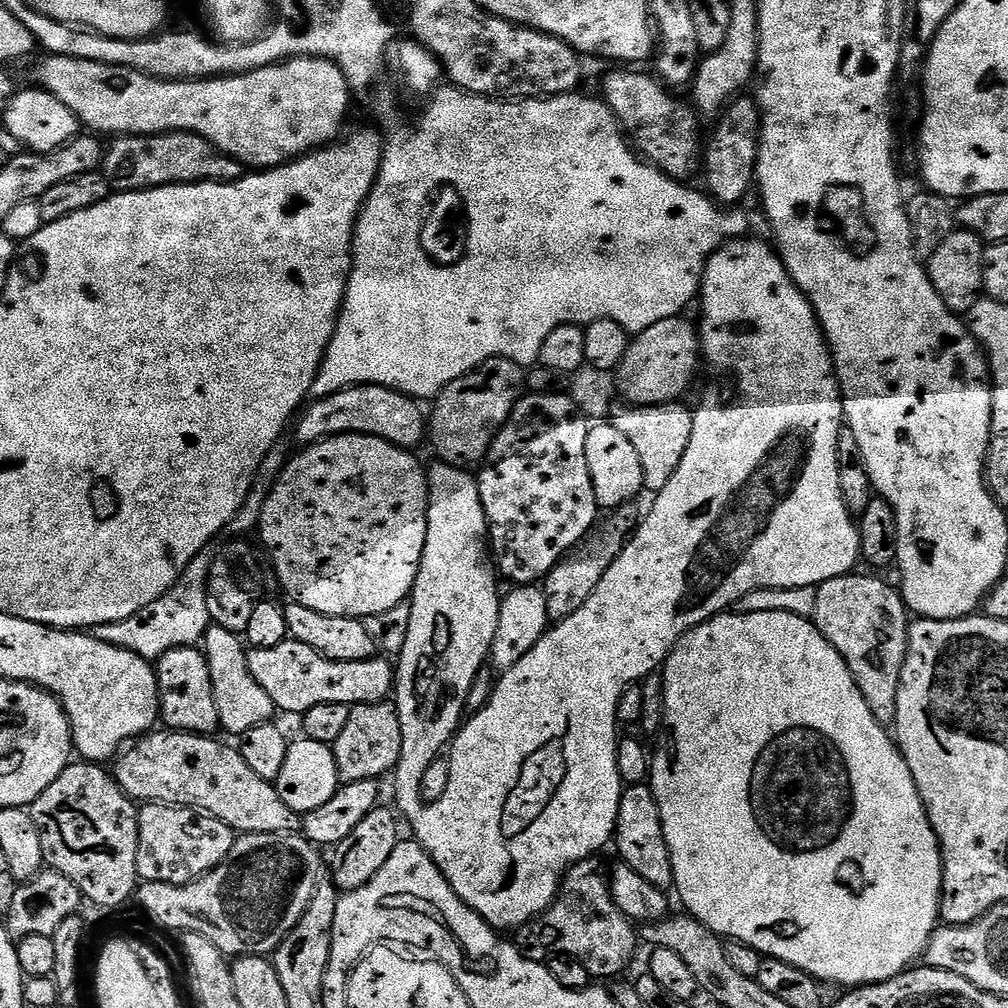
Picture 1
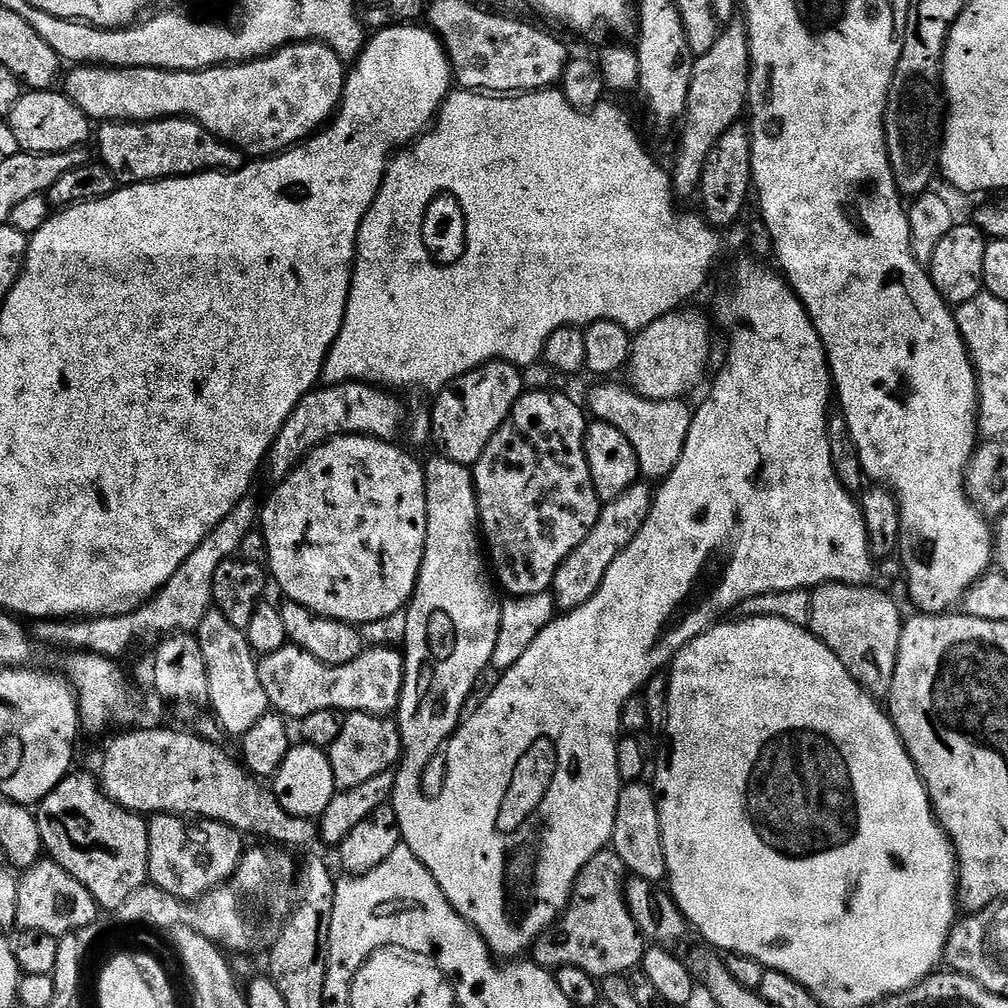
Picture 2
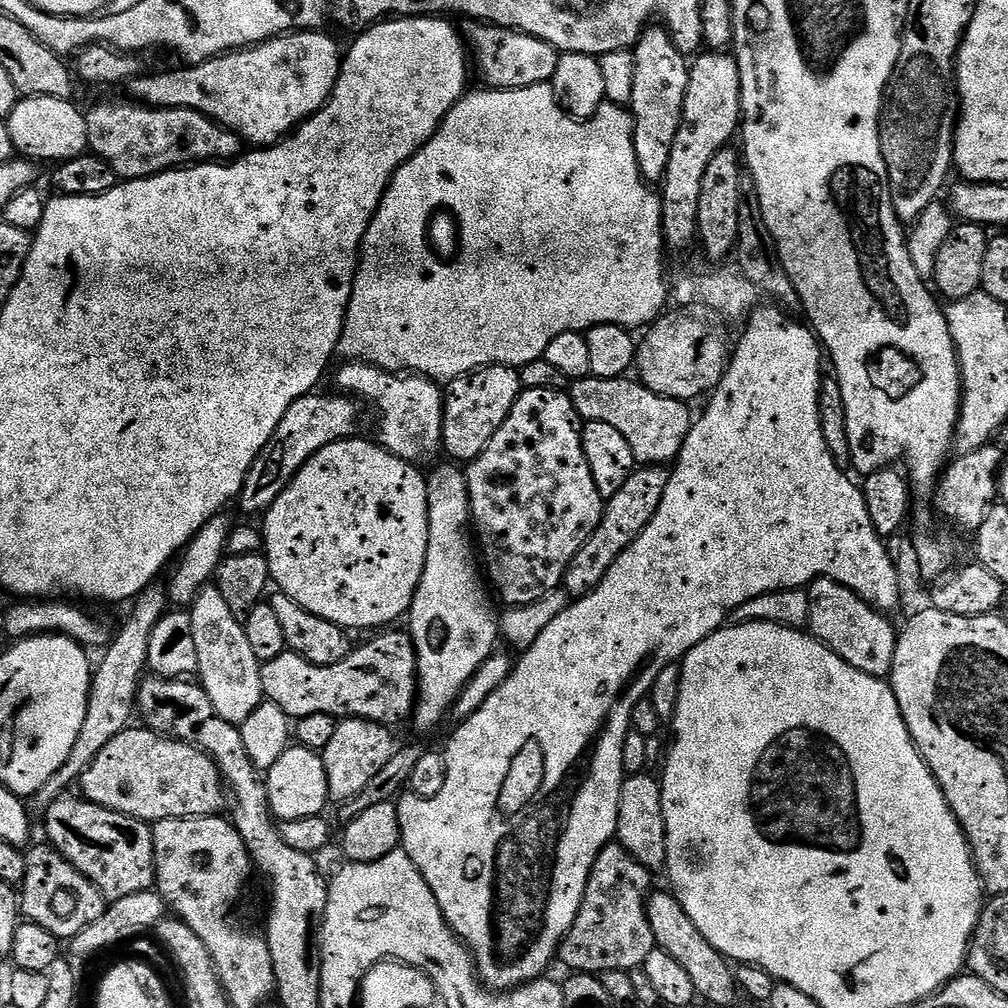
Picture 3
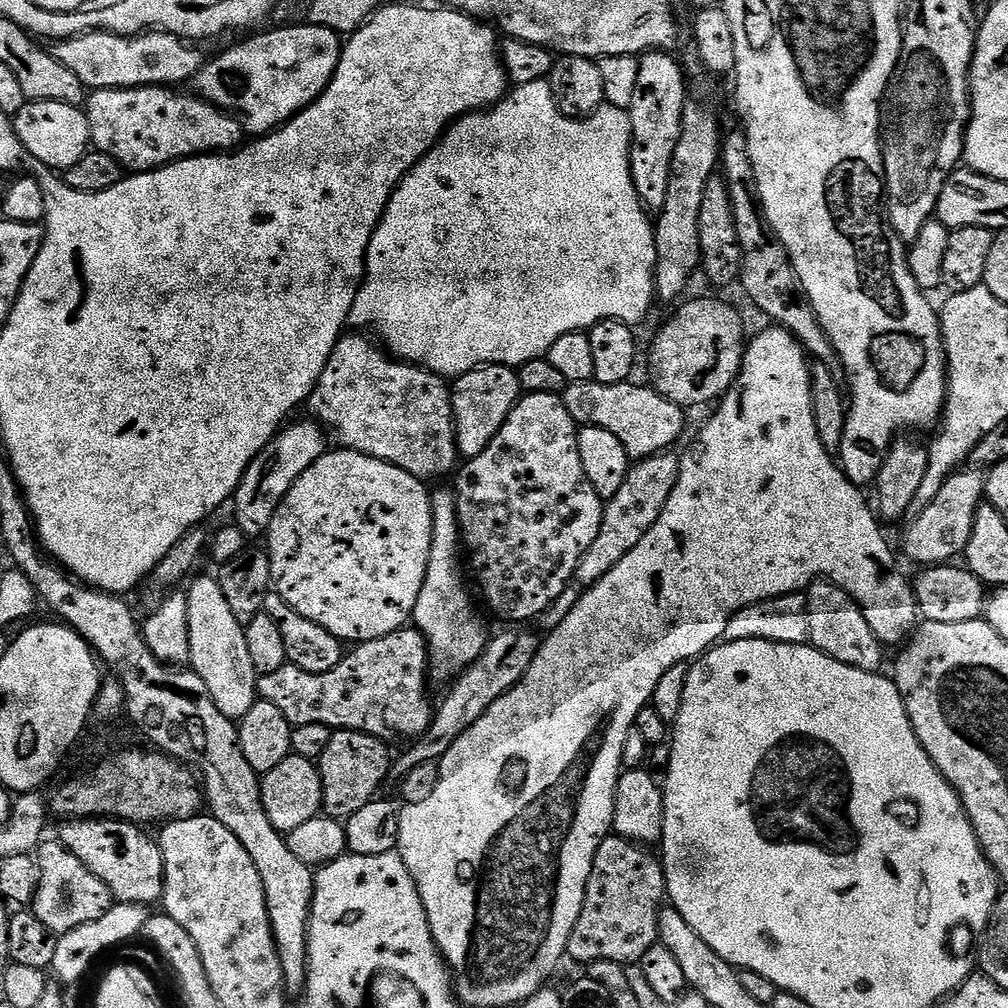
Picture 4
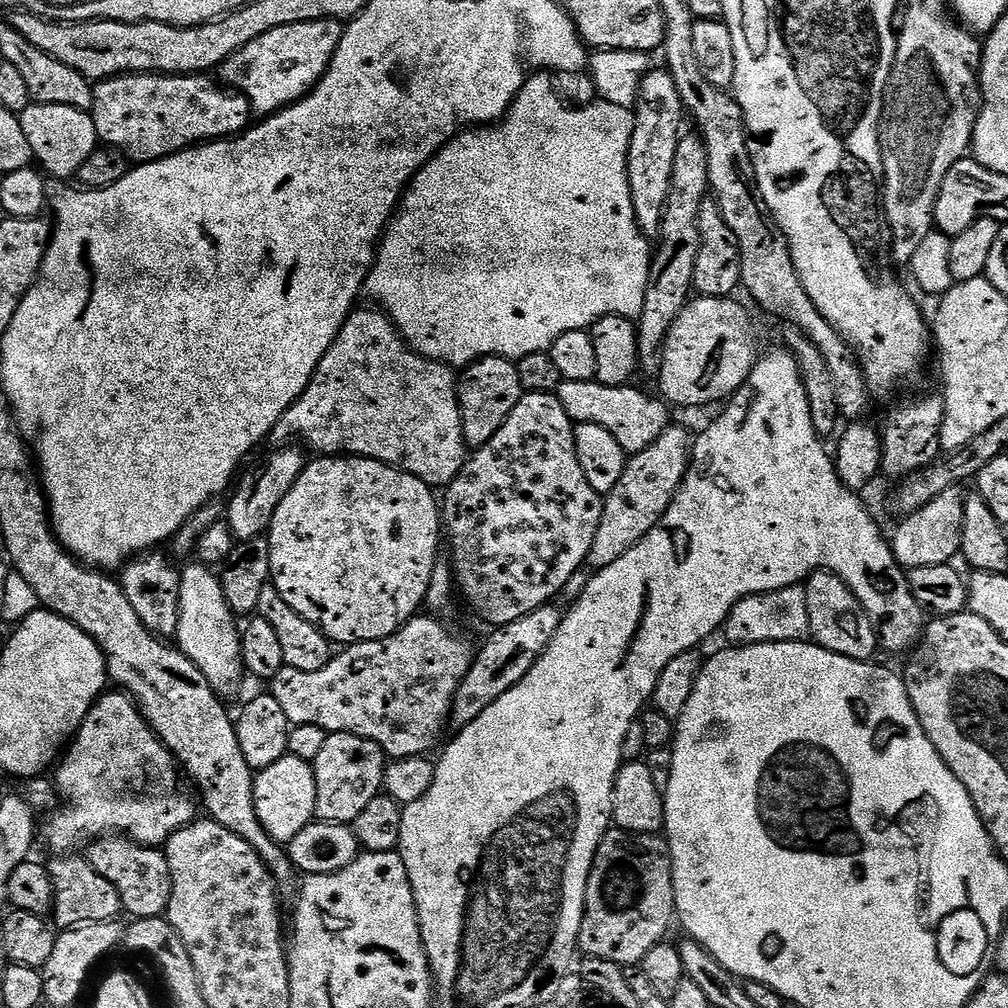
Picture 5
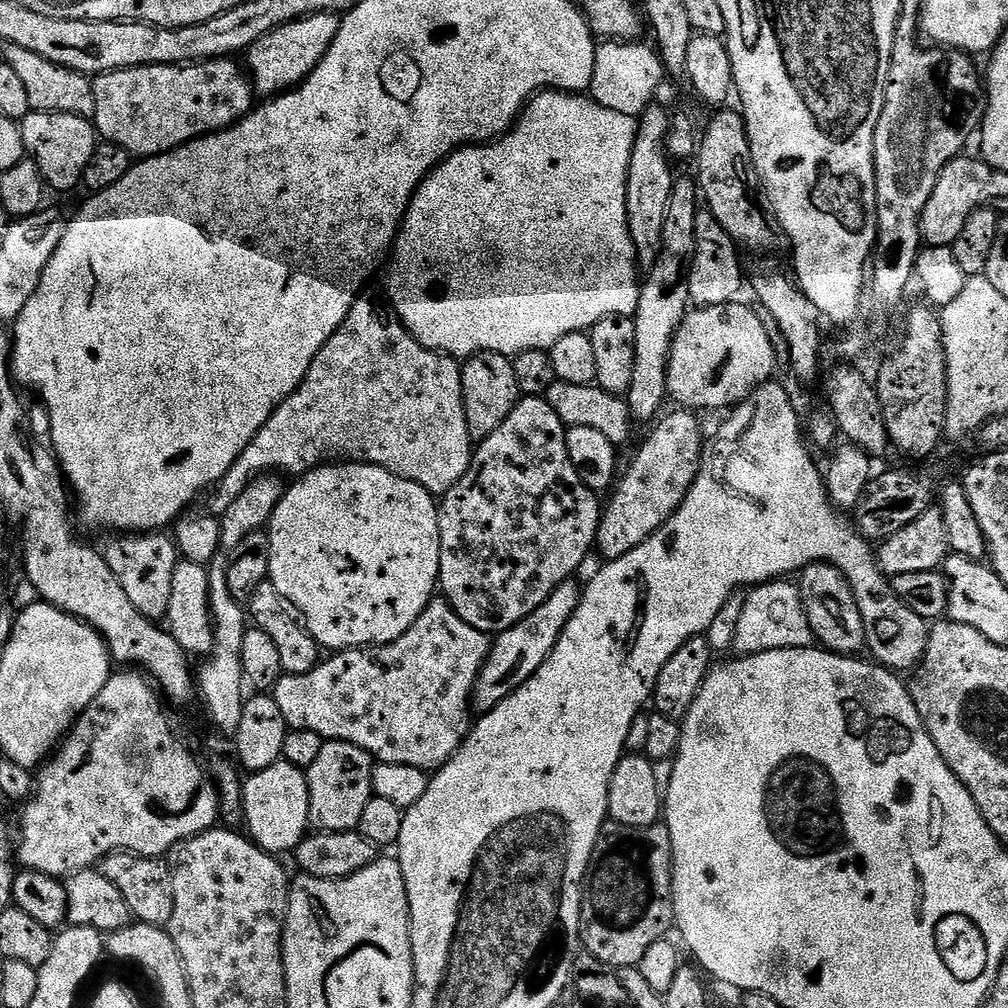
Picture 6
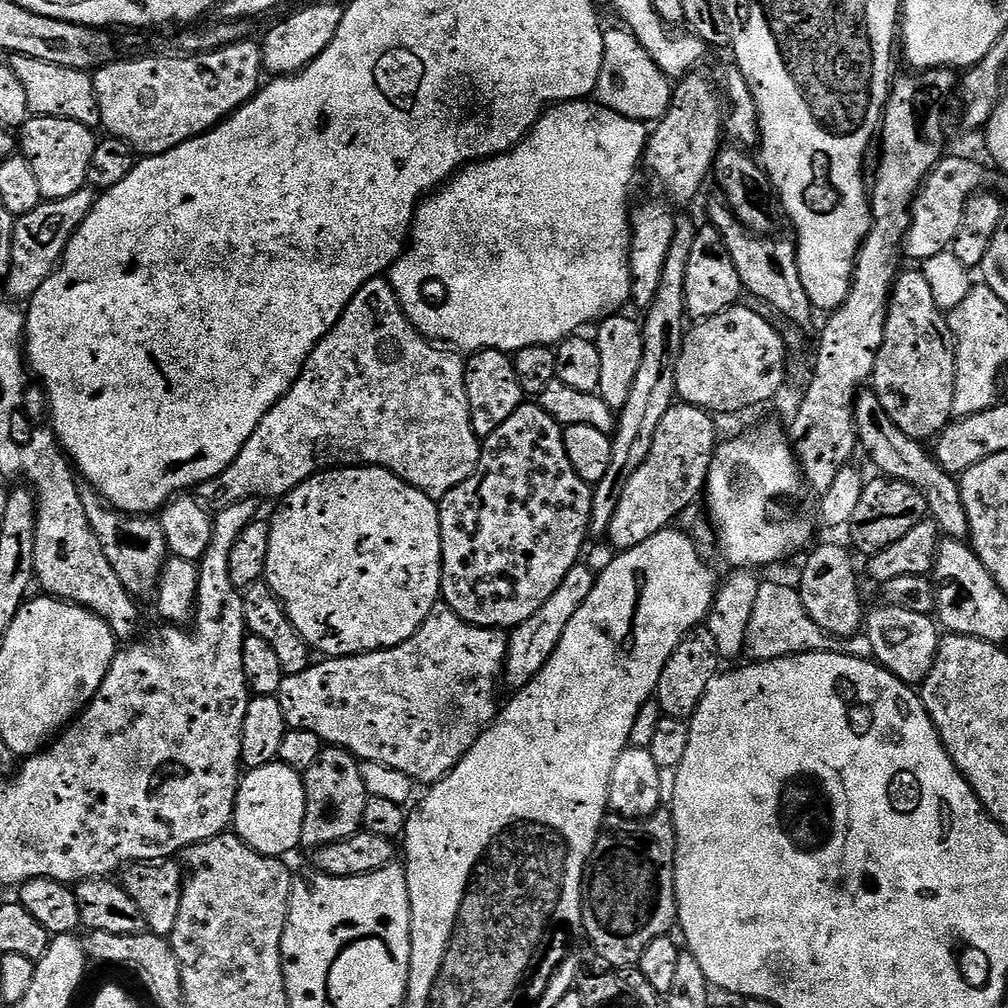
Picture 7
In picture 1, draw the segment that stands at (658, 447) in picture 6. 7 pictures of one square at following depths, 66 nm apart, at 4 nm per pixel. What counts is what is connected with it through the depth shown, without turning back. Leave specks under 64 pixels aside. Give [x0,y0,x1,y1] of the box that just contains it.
[542,503,638,622]

